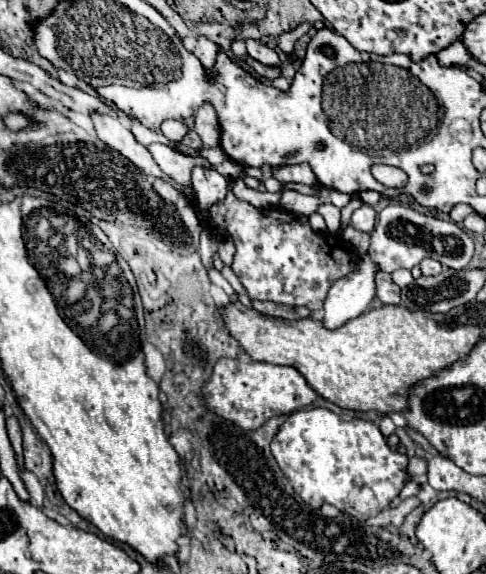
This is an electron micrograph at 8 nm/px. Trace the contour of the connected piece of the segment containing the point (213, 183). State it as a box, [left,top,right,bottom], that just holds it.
[192,166,228,214]

